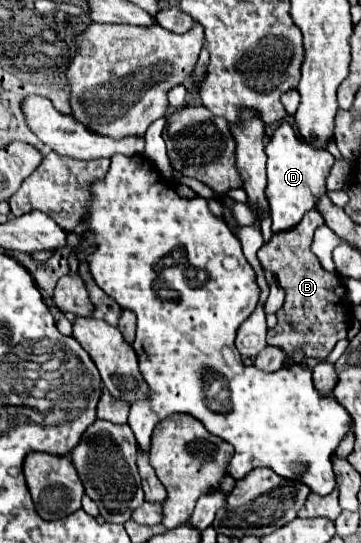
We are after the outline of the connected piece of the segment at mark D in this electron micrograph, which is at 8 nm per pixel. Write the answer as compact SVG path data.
M280 122L274 128L270 140L266 140L266 156L268 156L268 188L266 194L270 198L270 218L272 232L286 232L294 228L302 216L314 208L318 196L326 190L324 182L335 162L328 150L314 150L308 142L298 138L296 130L288 122Z

